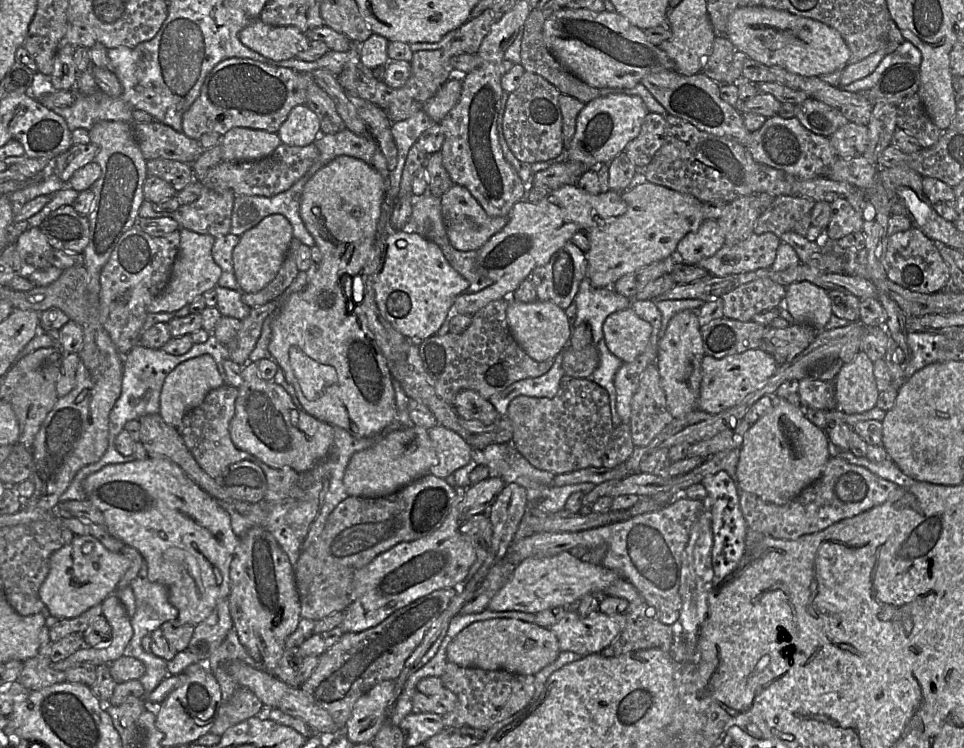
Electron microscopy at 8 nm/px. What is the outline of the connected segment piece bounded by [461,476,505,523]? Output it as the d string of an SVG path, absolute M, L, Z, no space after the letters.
M496 476L470 485L466 488L465 499L461 504L461 521L470 517L485 513L488 517L488 509L497 495L502 491L505 483Z

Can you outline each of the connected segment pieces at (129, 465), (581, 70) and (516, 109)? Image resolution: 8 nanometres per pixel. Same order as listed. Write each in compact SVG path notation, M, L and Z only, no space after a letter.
M148 458L107 465L83 481L83 490L87 499L102 512L109 534L142 555L147 563L149 581L167 588L169 602L178 610L177 620L182 625L198 625L222 599L228 598L229 565L240 537L234 533L230 515L219 501L191 480L177 464L165 458Z
M561 8L560 10L551 14L544 22L543 39L547 49L566 70L568 70L570 73L578 77L586 84L595 88L633 88L641 82L643 77L648 74L675 69L674 61L662 49L660 49L659 46L656 46L647 40L644 30L632 25L626 18L617 12L609 12L607 10L603 12L594 12L583 8Z
M525 71L518 88L509 94L504 114L503 131L506 143L515 157L527 164L548 161L563 149L561 92L542 76Z

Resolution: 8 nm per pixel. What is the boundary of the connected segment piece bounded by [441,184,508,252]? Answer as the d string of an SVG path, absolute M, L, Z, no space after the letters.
M457 184L441 197L442 217L450 244L462 252L478 251L493 235L501 231L508 216L490 217L469 190Z

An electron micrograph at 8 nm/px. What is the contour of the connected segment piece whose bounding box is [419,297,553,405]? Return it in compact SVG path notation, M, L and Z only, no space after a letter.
M508 297L490 302L472 316L470 326L463 333L435 334L419 341L419 352L428 379L443 401L453 405L456 395L462 390L474 390L489 400L513 383L540 377L551 369L553 359L535 361L513 338L507 321L509 304Z

